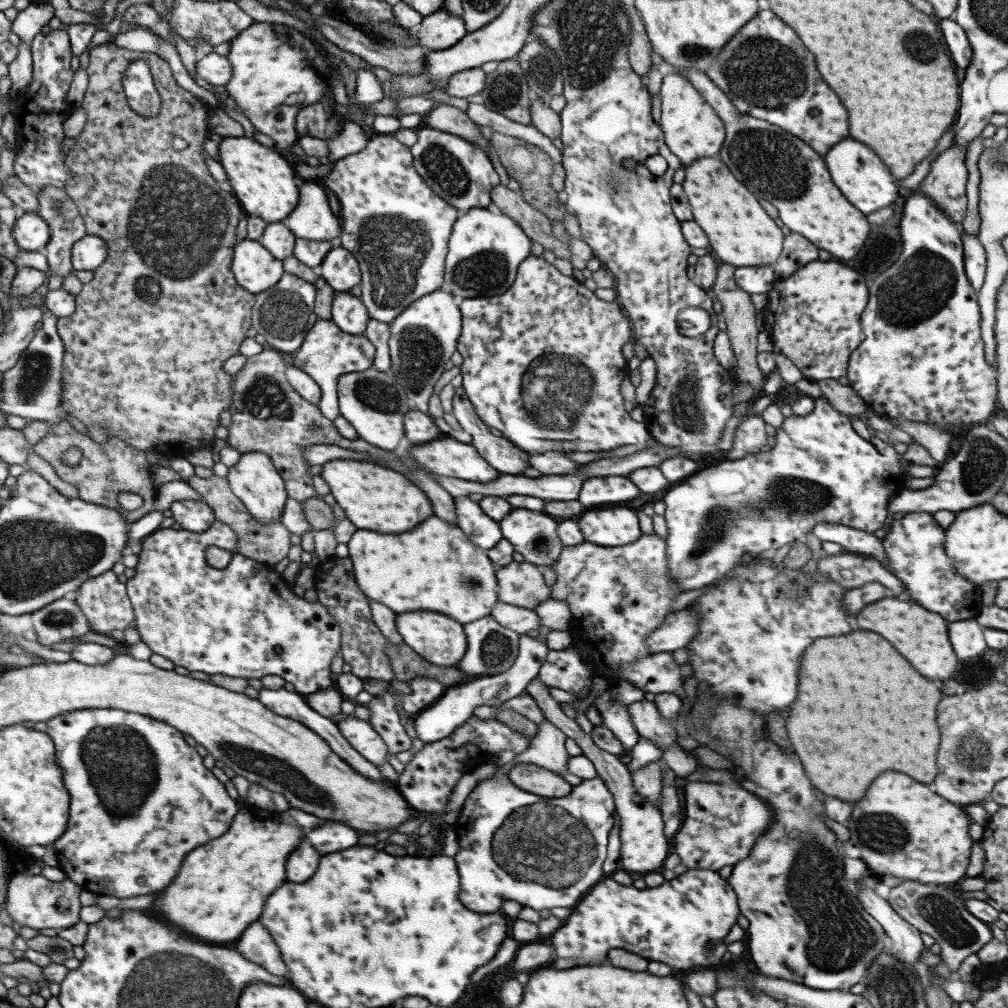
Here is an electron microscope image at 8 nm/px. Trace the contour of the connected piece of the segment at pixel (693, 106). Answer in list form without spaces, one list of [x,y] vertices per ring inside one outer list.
[[[665,70],[658,96],[661,98],[660,129],[667,148],[679,158],[681,164],[691,164],[695,158],[713,156],[719,152],[725,132],[721,119],[699,95],[698,90],[683,76]]]

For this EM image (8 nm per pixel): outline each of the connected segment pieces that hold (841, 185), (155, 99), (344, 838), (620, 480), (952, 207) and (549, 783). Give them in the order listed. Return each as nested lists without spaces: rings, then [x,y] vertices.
[[[841,140],[822,156],[822,160],[829,170],[833,184],[859,212],[871,214],[883,206],[889,206],[897,198],[898,185],[895,178],[867,146],[855,140]]]
[[[129,62],[121,80],[124,98],[131,111],[145,118],[159,112],[159,95],[145,62]]]
[[[325,819],[313,832],[307,834],[307,840],[311,842],[311,846],[315,846],[319,854],[329,854],[353,846],[357,842],[357,834],[342,822]]]
[[[605,476],[605,478],[589,478],[583,482],[579,492],[579,502],[585,508],[591,506],[613,506],[617,502],[633,500],[639,490],[623,476]]]
[[[953,143],[931,161],[929,172],[917,187],[958,228],[966,211],[965,153],[965,146]]]
[[[517,763],[509,769],[509,780],[519,790],[545,798],[561,798],[571,793],[572,786],[559,774],[536,764]]]

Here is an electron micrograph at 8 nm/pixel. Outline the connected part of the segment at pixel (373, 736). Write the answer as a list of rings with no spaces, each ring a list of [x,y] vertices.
[[[347,717],[336,722],[340,735],[349,743],[349,746],[356,750],[365,760],[376,767],[381,766],[385,761],[388,750],[383,739],[372,729],[367,721],[358,718]]]

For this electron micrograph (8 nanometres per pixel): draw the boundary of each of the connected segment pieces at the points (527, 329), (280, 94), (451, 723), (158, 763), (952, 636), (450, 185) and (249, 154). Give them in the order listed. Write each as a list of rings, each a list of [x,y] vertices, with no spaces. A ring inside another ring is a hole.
[[[530,254],[519,263],[514,281],[503,294],[458,300],[458,308],[461,328],[456,351],[462,356],[460,387],[480,421],[499,430],[517,448],[527,454],[543,454],[547,450],[597,452],[627,444],[643,448],[651,443],[645,425],[629,417],[619,393],[619,383],[628,373],[621,347],[632,339],[632,329],[615,300],[597,299],[593,291],[583,287],[572,276],[561,275],[553,265]],[[543,426],[565,430],[565,438],[553,440],[551,430]]]
[[[253,21],[247,29],[229,42],[229,51],[226,54],[231,65],[231,78],[224,84],[224,90],[235,105],[253,126],[254,130],[269,136],[275,144],[277,152],[284,152],[297,141],[294,129],[294,116],[305,106],[329,98],[331,94],[331,74],[343,80],[337,65],[328,62],[325,56],[319,53],[315,44],[307,36],[284,24],[262,23]]]
[[[518,635],[518,652],[511,666],[503,672],[491,676],[479,676],[465,684],[446,687],[435,704],[420,711],[414,719],[416,737],[423,743],[435,742],[449,736],[458,726],[466,721],[476,706],[491,707],[499,705],[525,691],[527,683],[538,674],[539,667],[549,649],[544,642],[528,635]]]
[[[99,707],[95,709],[72,710],[71,712],[58,714],[45,721],[47,730],[45,733],[53,740],[55,744],[55,754],[61,756],[55,762],[59,762],[58,767],[63,770],[63,786],[69,794],[68,817],[65,830],[56,841],[52,842],[60,868],[67,879],[74,882],[77,886],[83,886],[87,882],[101,882],[101,878],[107,876],[107,888],[117,890],[119,888],[119,898],[133,898],[134,896],[143,896],[149,892],[159,892],[165,888],[173,876],[177,874],[177,868],[181,864],[183,857],[198,846],[219,838],[219,835],[225,834],[232,818],[237,814],[237,802],[234,798],[227,795],[224,784],[215,779],[215,776],[201,762],[202,758],[197,755],[193,747],[183,741],[182,733],[175,730],[165,722],[159,719],[149,718],[146,715],[135,714],[121,709],[115,710],[111,707]],[[111,878],[119,878],[117,884],[111,884]]]
[[[973,618],[949,624],[949,642],[960,665],[985,650],[982,626]]]
[[[421,125],[416,129],[416,135],[416,142],[409,147],[412,154],[412,166],[417,175],[423,178],[423,182],[439,198],[459,212],[475,207],[483,208],[490,203],[490,190],[500,183],[482,148],[454,134]]]
[[[224,136],[218,144],[217,156],[218,164],[223,166],[225,177],[245,215],[254,215],[266,223],[274,223],[285,218],[297,206],[299,192],[293,180],[300,181],[298,177],[293,178],[295,170],[291,162],[287,164],[283,160],[283,155],[271,152],[269,148],[257,144],[253,138]]]

